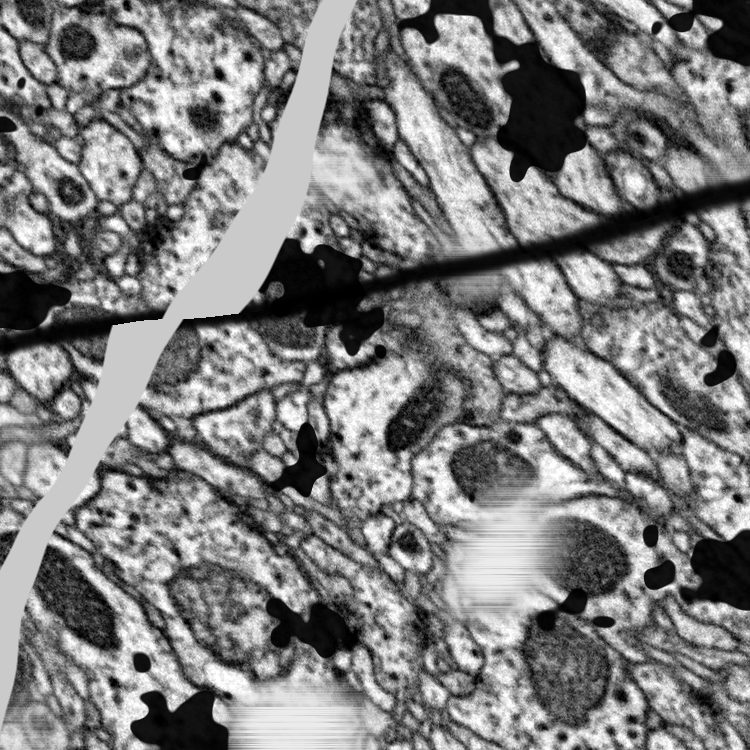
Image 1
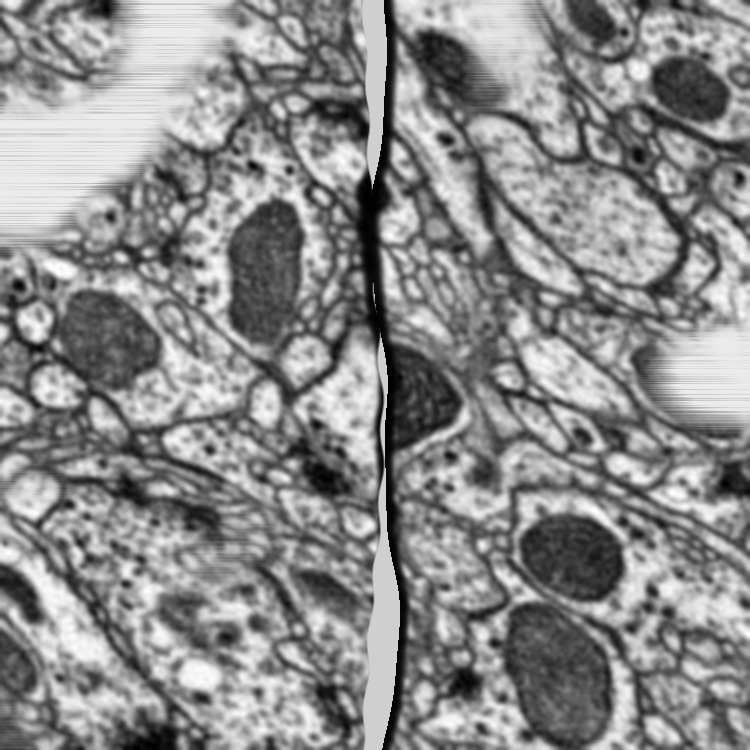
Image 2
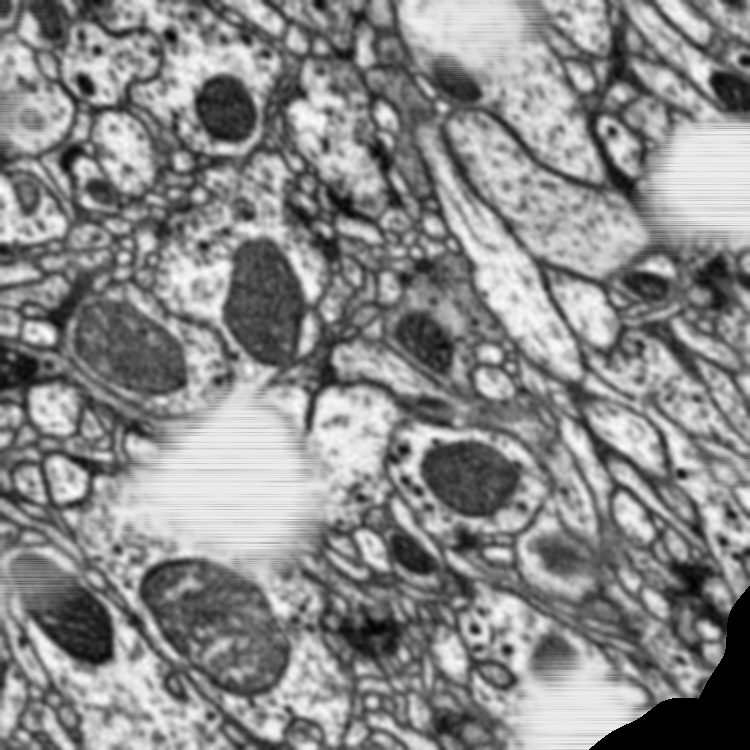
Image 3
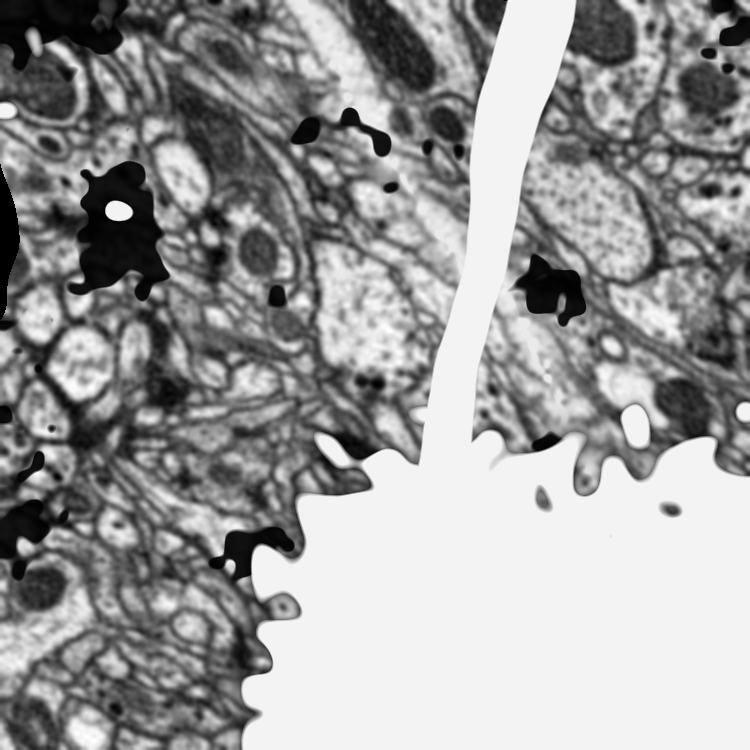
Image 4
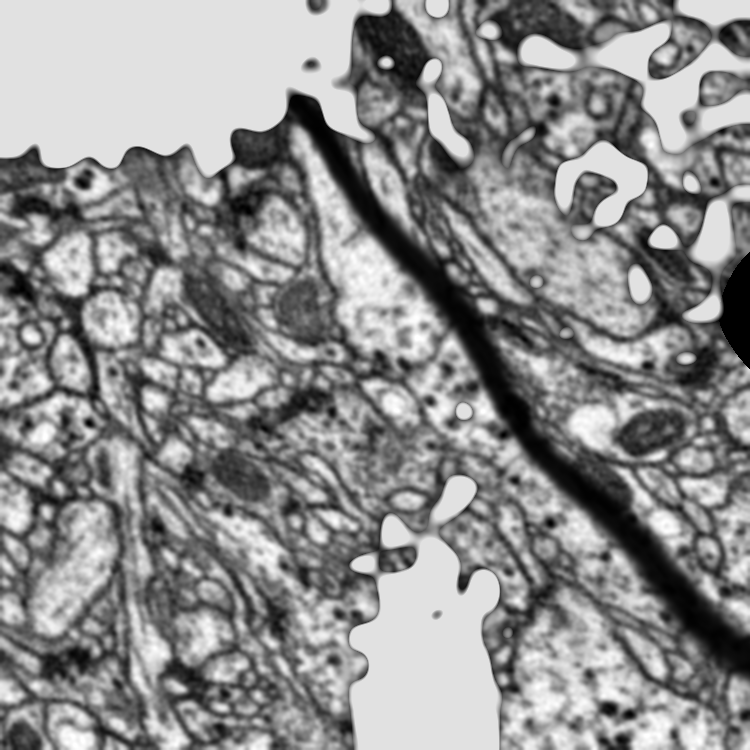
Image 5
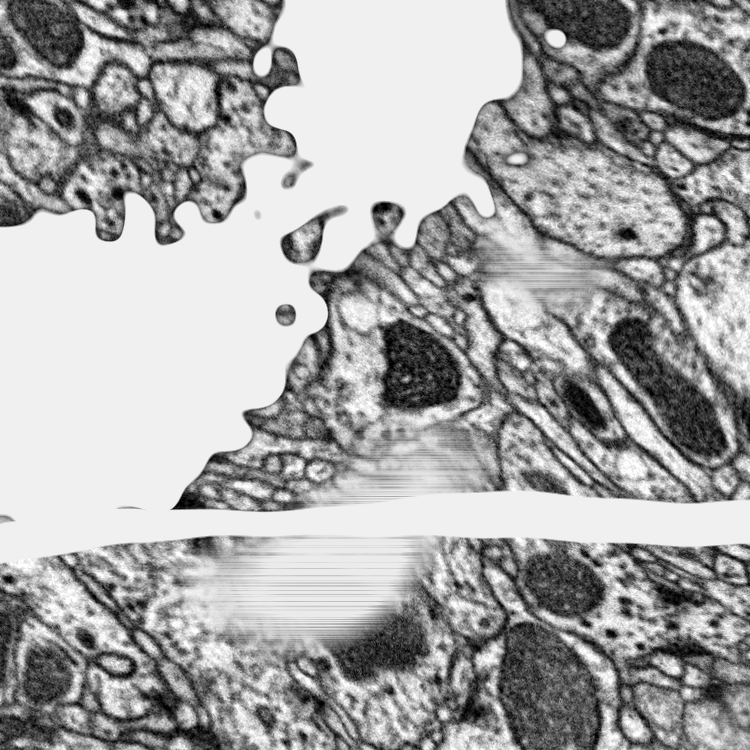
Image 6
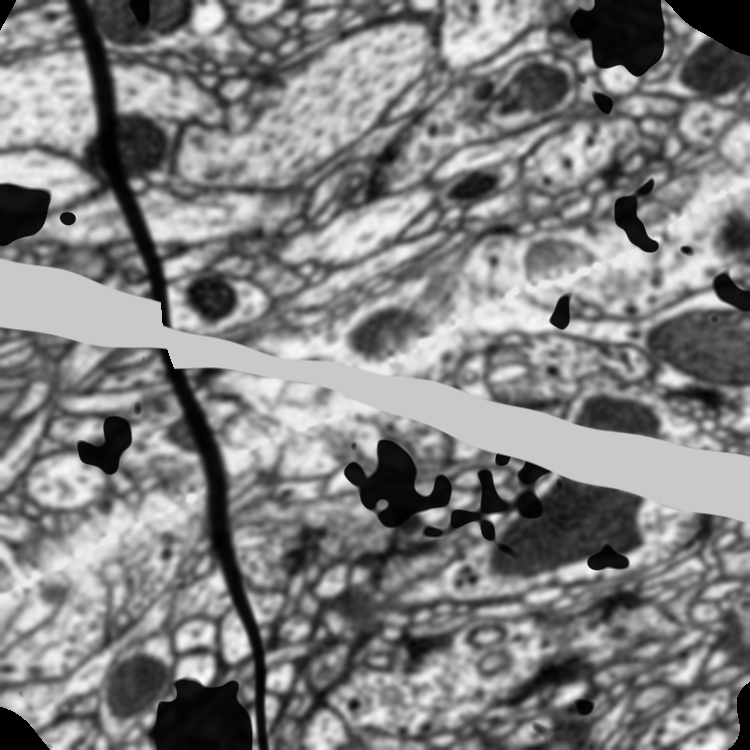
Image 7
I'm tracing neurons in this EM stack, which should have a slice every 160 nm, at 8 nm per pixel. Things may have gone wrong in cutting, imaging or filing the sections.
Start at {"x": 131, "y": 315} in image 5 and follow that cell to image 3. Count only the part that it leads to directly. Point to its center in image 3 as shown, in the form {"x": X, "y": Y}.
{"x": 54, "y": 407}

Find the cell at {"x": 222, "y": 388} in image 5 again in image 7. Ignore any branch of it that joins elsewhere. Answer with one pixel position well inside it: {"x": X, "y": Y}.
{"x": 314, "y": 457}

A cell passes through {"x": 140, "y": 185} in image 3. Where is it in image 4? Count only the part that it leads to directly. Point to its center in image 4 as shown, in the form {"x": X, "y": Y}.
{"x": 107, "y": 83}

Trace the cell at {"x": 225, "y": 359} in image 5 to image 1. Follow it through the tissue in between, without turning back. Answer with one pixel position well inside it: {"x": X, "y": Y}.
{"x": 293, "y": 411}

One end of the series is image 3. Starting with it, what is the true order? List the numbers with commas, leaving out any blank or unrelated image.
3, 1, 2, 6, 7, 4, 5

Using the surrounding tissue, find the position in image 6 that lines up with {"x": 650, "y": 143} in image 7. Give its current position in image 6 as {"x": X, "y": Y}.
{"x": 719, "y": 572}

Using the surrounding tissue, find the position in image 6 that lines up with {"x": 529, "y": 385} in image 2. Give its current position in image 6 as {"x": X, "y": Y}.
{"x": 528, "y": 370}

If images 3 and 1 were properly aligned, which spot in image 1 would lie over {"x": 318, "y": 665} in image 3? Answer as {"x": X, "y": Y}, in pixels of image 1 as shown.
{"x": 339, "y": 667}

